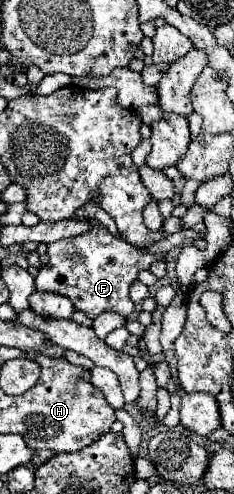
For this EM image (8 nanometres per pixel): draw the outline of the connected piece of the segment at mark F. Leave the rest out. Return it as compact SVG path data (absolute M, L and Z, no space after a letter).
M94 221L94 229L88 233L50 243L48 255L50 261L36 277L36 289L64 293L74 303L74 309L82 311L90 319L96 319L104 311L114 311L128 317L134 311L128 287L138 279L142 269L148 269L154 261L162 261L162 257L142 253L138 247L112 237L98 221Z

